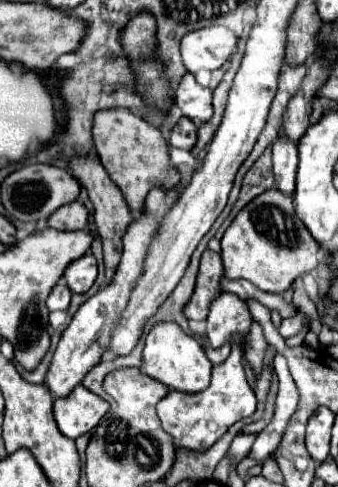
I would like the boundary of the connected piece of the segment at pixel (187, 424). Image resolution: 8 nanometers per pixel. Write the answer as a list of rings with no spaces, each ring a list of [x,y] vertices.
[[[232,346],[232,356],[224,364],[212,368],[212,382],[204,392],[200,394],[170,392],[156,406],[162,428],[172,436],[174,446],[194,452],[206,452],[214,442],[218,442],[228,432],[232,424],[236,424],[246,416],[252,416],[254,410],[256,410],[256,396],[246,382],[240,346]]]

